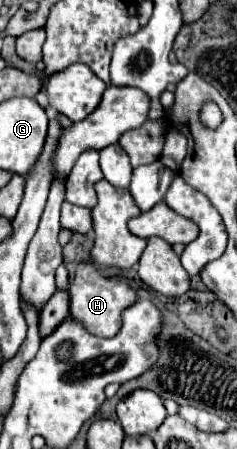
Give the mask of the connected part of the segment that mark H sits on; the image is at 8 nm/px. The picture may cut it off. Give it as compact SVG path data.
M79 263L75 269L75 281L69 285L69 317L85 325L95 337L115 337L121 329L121 313L137 299L137 291L127 283L115 277L105 277L93 263Z

